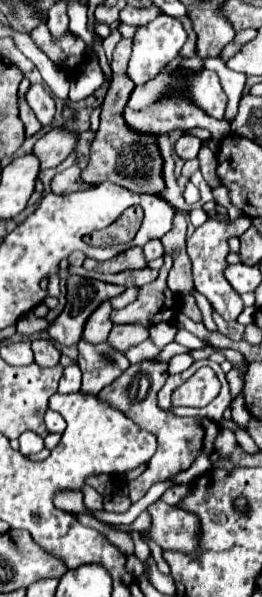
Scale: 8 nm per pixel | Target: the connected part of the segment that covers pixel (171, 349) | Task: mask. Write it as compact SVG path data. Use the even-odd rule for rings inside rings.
M171 342L171 344L167 344L167 346L165 346L157 356L155 356L155 360L157 360L157 362L161 362L161 360L163 360L163 362L167 362L171 356L181 353L189 353L189 348L186 348L176 342Z

